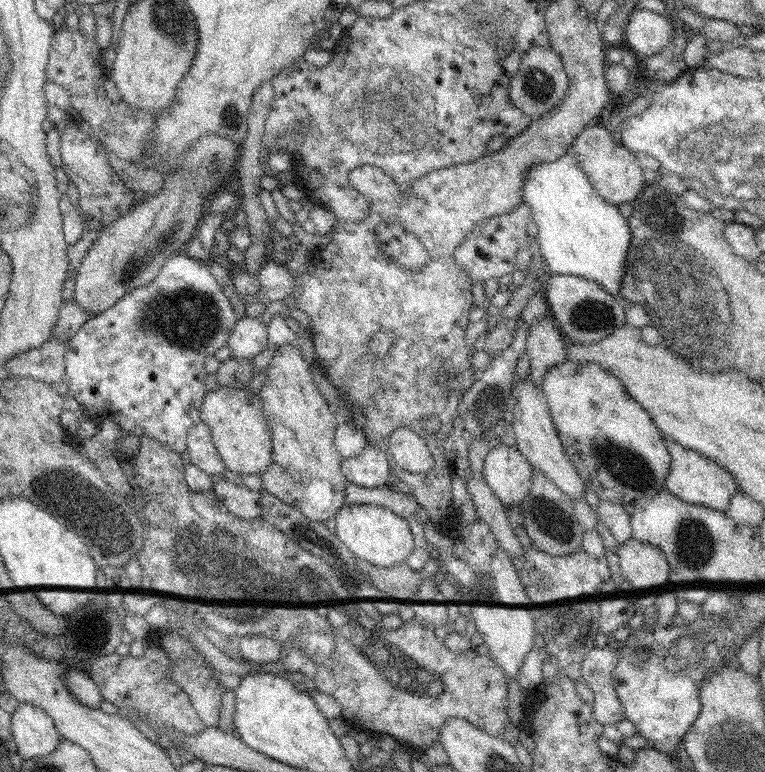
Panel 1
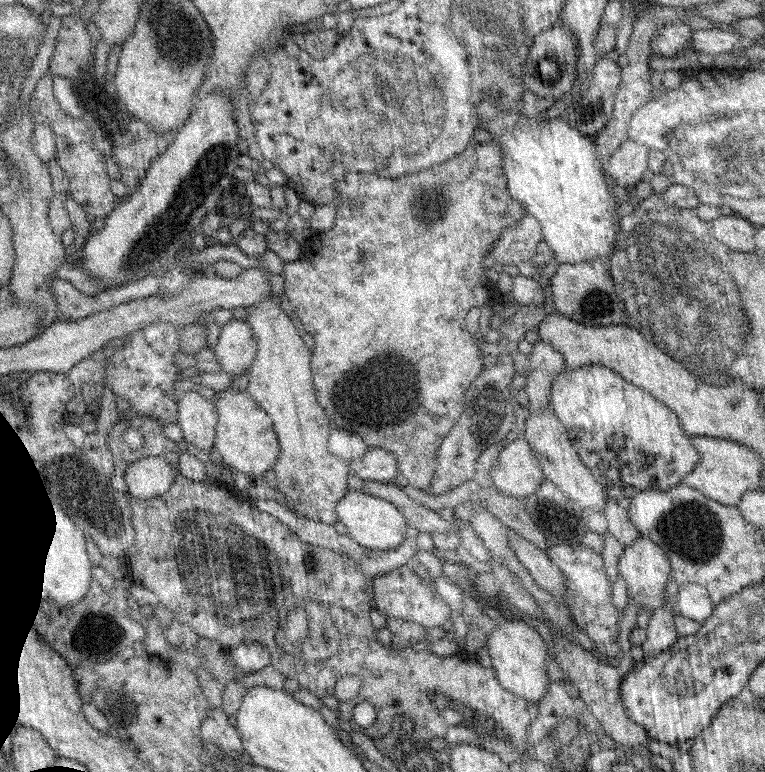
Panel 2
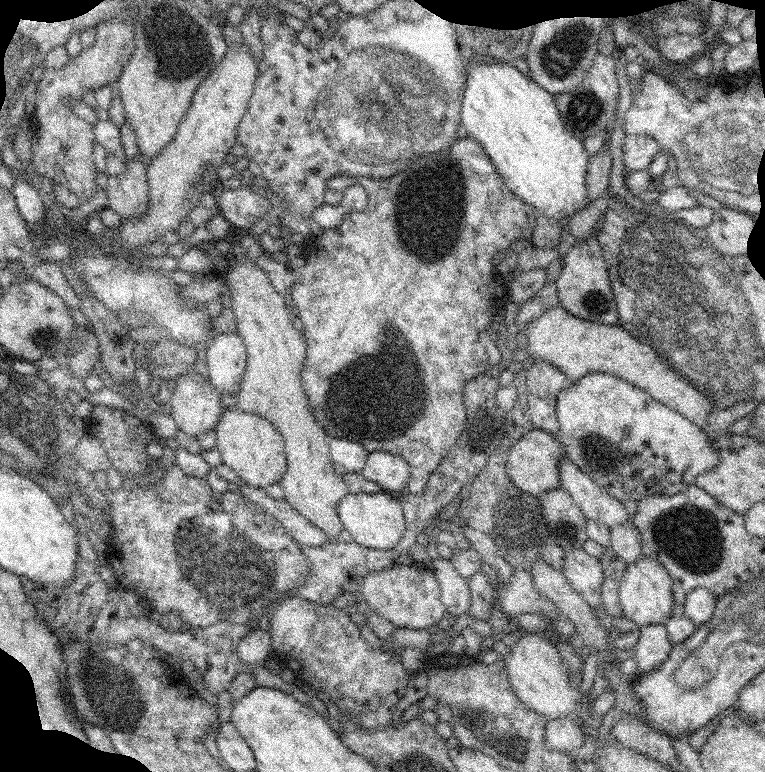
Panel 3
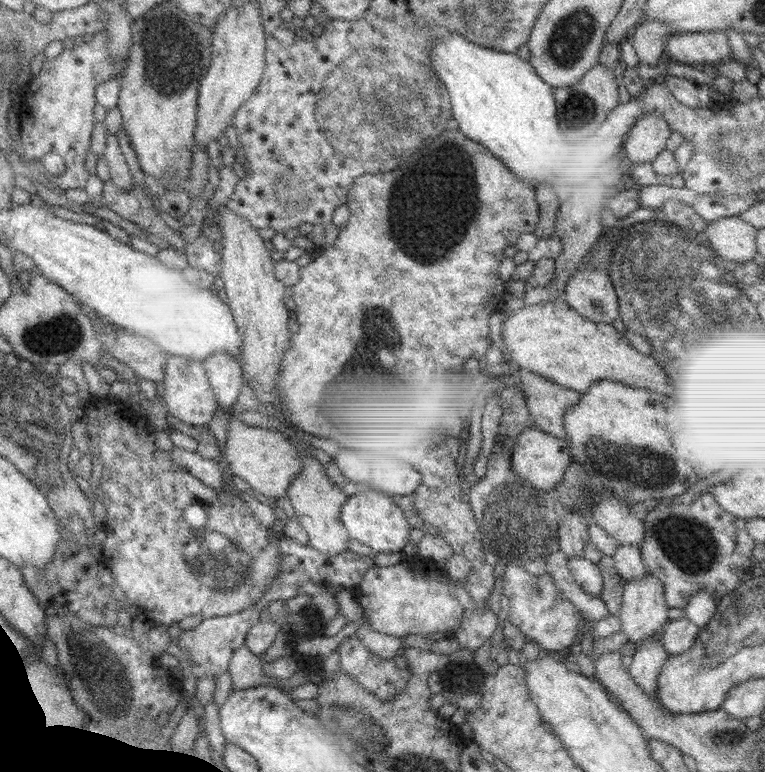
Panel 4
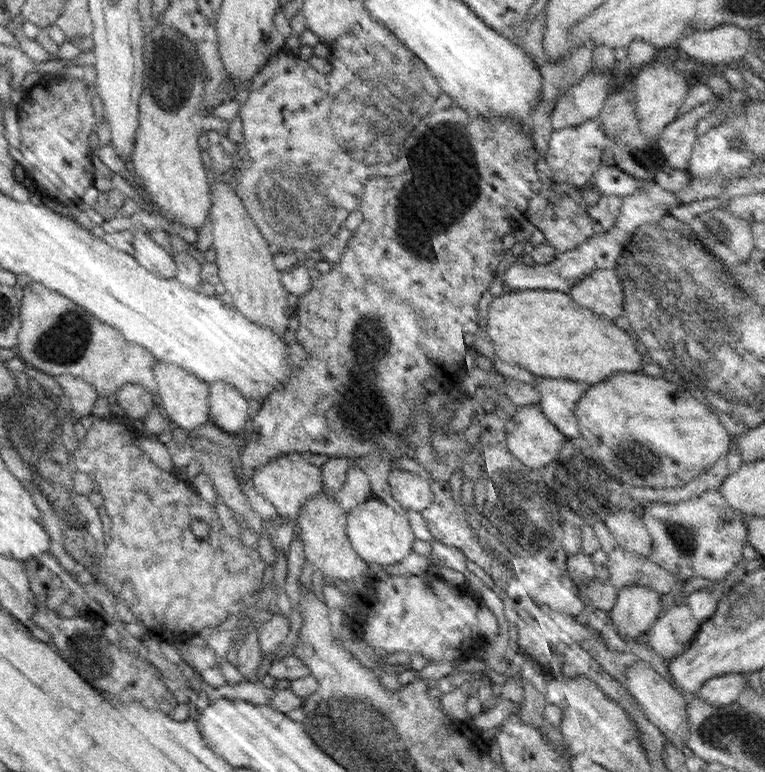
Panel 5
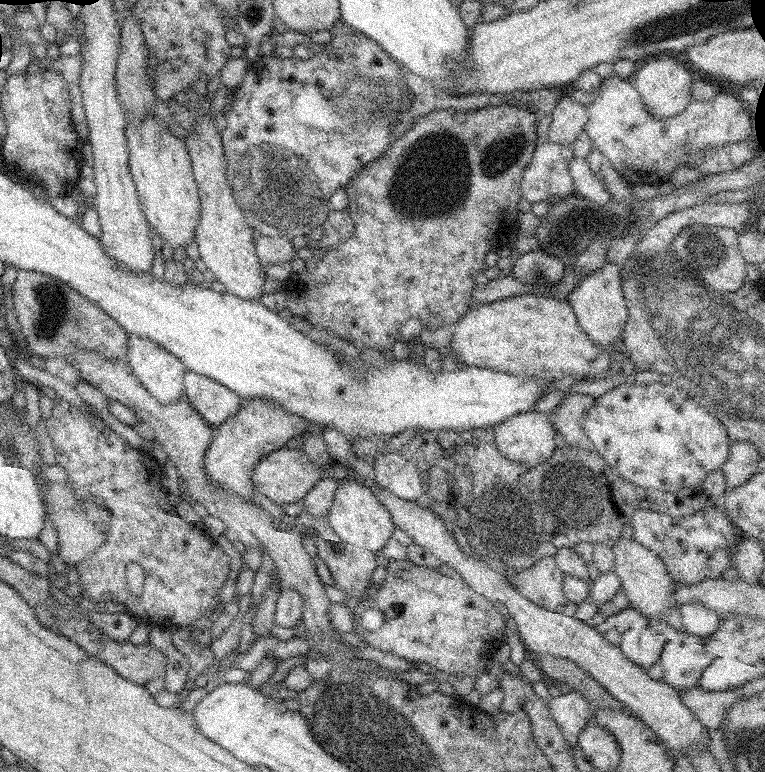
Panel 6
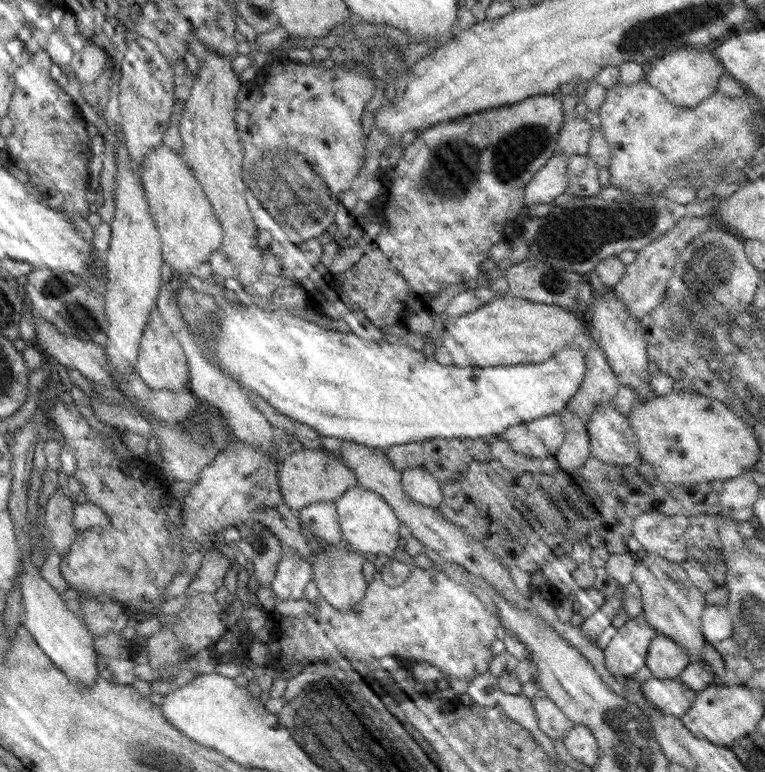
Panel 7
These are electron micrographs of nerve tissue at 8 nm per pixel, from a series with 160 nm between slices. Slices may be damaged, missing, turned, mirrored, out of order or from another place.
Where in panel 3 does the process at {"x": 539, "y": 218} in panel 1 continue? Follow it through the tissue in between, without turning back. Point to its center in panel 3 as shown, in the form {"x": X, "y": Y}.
{"x": 520, "y": 126}

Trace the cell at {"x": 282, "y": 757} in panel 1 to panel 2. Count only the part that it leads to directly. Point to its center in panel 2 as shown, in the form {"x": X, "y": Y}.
{"x": 281, "y": 734}

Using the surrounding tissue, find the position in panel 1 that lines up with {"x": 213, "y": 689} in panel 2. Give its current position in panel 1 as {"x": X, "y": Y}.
{"x": 213, "y": 679}

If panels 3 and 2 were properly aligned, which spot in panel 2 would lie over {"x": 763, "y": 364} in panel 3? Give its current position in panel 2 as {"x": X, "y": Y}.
{"x": 763, "y": 364}

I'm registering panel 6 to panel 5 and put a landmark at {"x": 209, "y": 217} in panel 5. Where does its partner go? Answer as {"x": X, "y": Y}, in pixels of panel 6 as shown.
{"x": 193, "y": 203}

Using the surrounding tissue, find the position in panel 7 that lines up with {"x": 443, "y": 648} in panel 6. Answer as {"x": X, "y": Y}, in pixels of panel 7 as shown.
{"x": 431, "y": 645}

